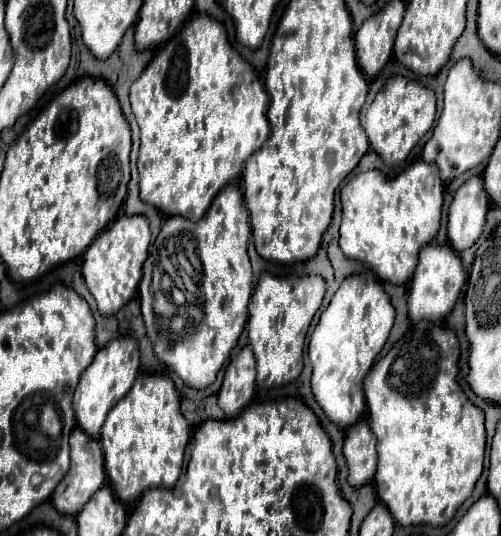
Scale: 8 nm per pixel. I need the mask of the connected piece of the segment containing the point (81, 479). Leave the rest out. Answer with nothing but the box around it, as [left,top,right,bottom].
[53,427,105,515]

